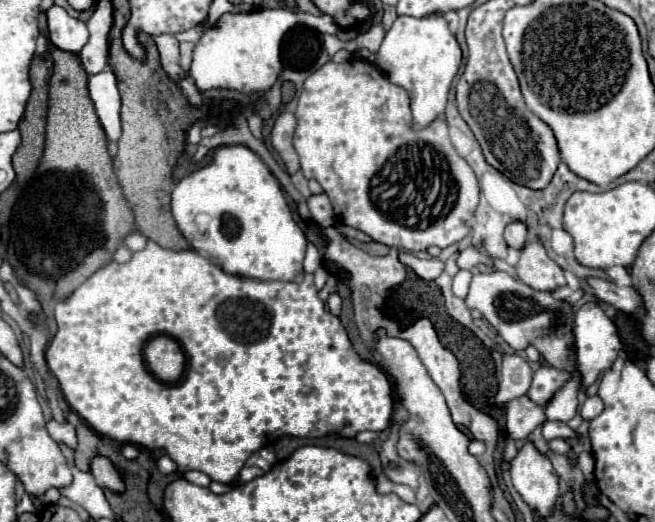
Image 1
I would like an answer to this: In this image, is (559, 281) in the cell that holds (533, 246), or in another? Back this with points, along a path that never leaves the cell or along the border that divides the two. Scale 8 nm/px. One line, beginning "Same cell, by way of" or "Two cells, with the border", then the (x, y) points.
Same cell, by way of (539, 269), (557, 271)

